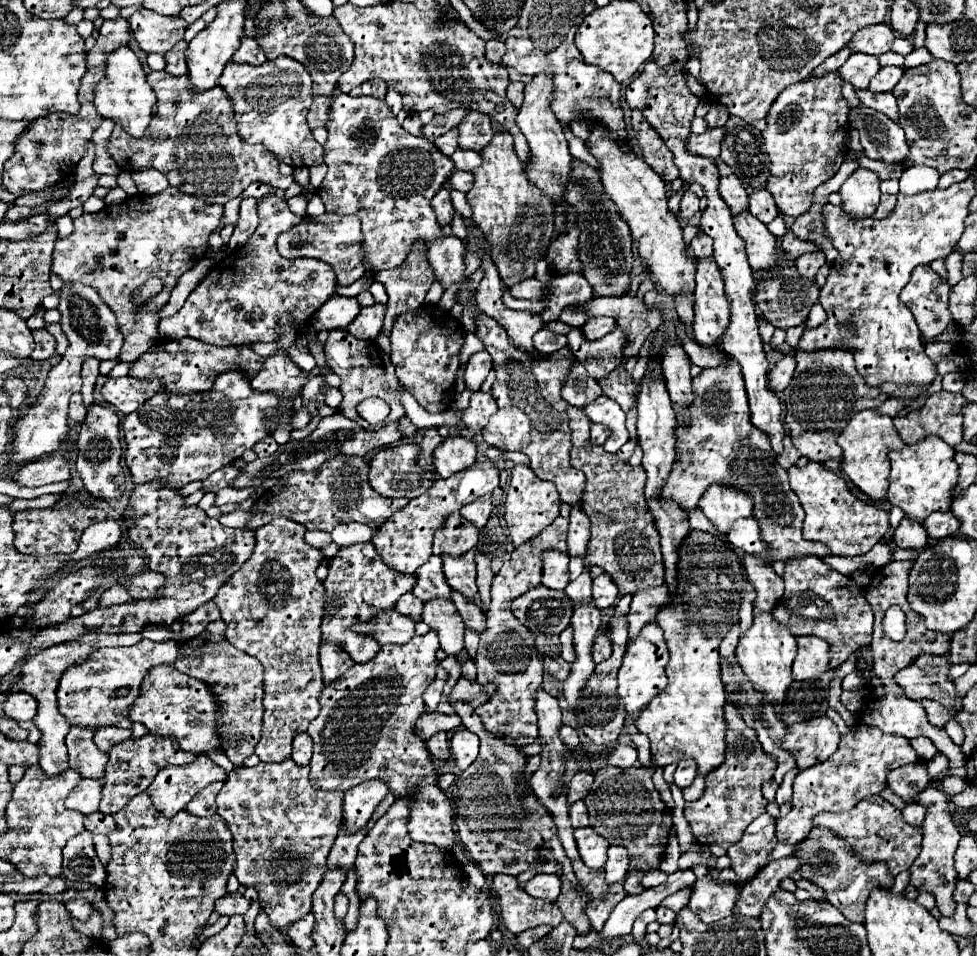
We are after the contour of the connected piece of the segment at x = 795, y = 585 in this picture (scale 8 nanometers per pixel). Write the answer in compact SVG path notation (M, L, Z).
M795 556L785 562L785 594L771 610L793 636L819 636L831 646L831 668L843 664L853 650L871 642L873 612L863 598L863 588L823 564L817 556Z

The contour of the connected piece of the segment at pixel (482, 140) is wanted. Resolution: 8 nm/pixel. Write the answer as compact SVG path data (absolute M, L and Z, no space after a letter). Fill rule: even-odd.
M471 112L459 124L459 148L461 150L475 150L481 152L493 138L493 124L487 114Z

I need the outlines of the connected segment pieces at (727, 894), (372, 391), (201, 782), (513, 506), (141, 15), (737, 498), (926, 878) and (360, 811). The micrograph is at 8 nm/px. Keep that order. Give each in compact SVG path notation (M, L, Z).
M705 876L701 880L695 882L693 886L693 894L691 894L691 900L689 900L689 910L693 914L697 914L705 924L713 924L725 916L731 916L731 910L733 910L733 904L735 904L735 898L739 896L739 888L733 886L731 882L721 882L717 884L717 880Z
M331 330L327 336L327 342L325 342L325 358L327 358L327 366L341 378L339 390L343 394L343 400L339 404L339 412L343 416L355 420L365 430L371 430L373 426L357 414L357 404L361 404L365 398L371 398L371 396L377 396L389 404L391 412L385 418L385 424L397 422L405 414L405 410L399 402L399 396L395 392L391 392L383 380L383 360L381 360L381 354L379 354L379 348L375 342L363 342L359 338L353 338L351 334L347 334L347 330Z
M197 754L191 764L165 766L159 770L147 792L163 814L175 816L201 788L225 778L227 772L221 766L217 766L207 754Z
M515 466L511 470L511 484L505 498L505 522L509 528L509 536L513 546L521 546L523 542L539 536L551 522L559 516L561 498L551 482L545 482L535 476L535 472L529 466Z
M143 8L129 18L129 26L143 52L165 54L183 38L187 22L177 16L163 16Z
M711 486L699 500L699 508L707 514L709 522L723 534L731 530L731 526L739 518L751 518L753 502L751 496L741 490L731 490L729 486Z
M927 786L925 792L917 796L917 802L927 808L927 816L925 816L923 826L921 826L921 830L923 830L923 848L921 848L921 854L915 858L915 862L911 866L911 884L917 890L931 890L937 898L939 912L945 914L945 916L951 916L953 908L955 908L953 888L955 888L955 882L957 882L957 870L953 866L953 854L957 850L957 842L959 842L961 834L957 832L957 828L951 820L949 796L941 788Z
M367 780L347 790L343 800L343 824L347 826L347 830L355 832L359 828L365 828L373 810L387 792L387 782L383 780Z

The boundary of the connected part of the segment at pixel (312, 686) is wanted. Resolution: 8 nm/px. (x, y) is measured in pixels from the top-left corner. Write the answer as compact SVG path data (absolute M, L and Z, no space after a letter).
M277 516L269 524L257 528L257 546L251 558L235 572L215 594L213 602L221 610L221 620L227 624L225 636L235 648L255 656L265 668L265 718L261 740L257 742L255 754L261 762L281 762L291 756L291 742L295 734L305 732L309 722L319 716L319 696L323 692L323 678L319 666L319 646L321 634L319 624L323 618L323 584L317 580L315 570L323 560L321 550L305 544L305 526L293 522L285 516Z

